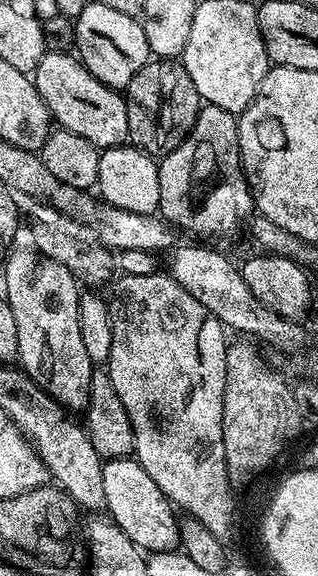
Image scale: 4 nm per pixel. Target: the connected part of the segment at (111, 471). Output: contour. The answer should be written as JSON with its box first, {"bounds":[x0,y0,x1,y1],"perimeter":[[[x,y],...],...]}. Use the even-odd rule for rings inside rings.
{"bounds":[103,457,180,554],"perimeter":[[[121,457],[115,461],[106,461],[103,464],[104,471],[104,497],[106,499],[106,508],[111,521],[115,521],[147,554],[173,553],[179,548],[180,538],[178,536],[179,514],[175,506],[152,483],[152,478],[144,467],[140,467],[137,459],[130,457]],[[175,513],[175,514],[174,514]]]}

